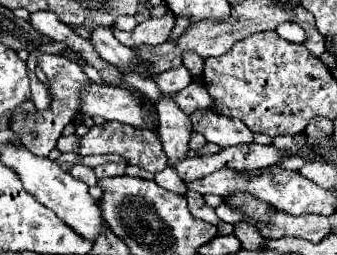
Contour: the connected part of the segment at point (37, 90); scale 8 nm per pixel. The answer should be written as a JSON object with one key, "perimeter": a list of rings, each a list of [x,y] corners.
{"perimeter":[[[28,71],[28,77],[30,77],[30,89],[32,89],[32,101],[36,105],[36,109],[48,109],[50,105],[50,97],[48,97],[48,89],[44,83],[38,81],[38,77]]]}

